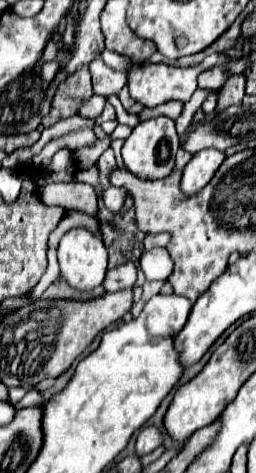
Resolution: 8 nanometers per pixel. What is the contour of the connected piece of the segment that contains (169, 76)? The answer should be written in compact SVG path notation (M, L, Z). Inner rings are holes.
M102 51L100 55L106 65L114 67L114 69L124 69L128 73L128 89L130 89L130 97L138 103L142 103L144 107L156 107L160 103L168 103L168 101L188 101L192 97L192 93L198 87L198 75L214 65L226 65L230 63L230 59L222 53L216 55L208 55L202 63L198 63L196 67L188 67L188 69L178 69L178 67L170 67L170 65L130 65L126 61L126 57L118 57L118 53L110 53L110 51Z

